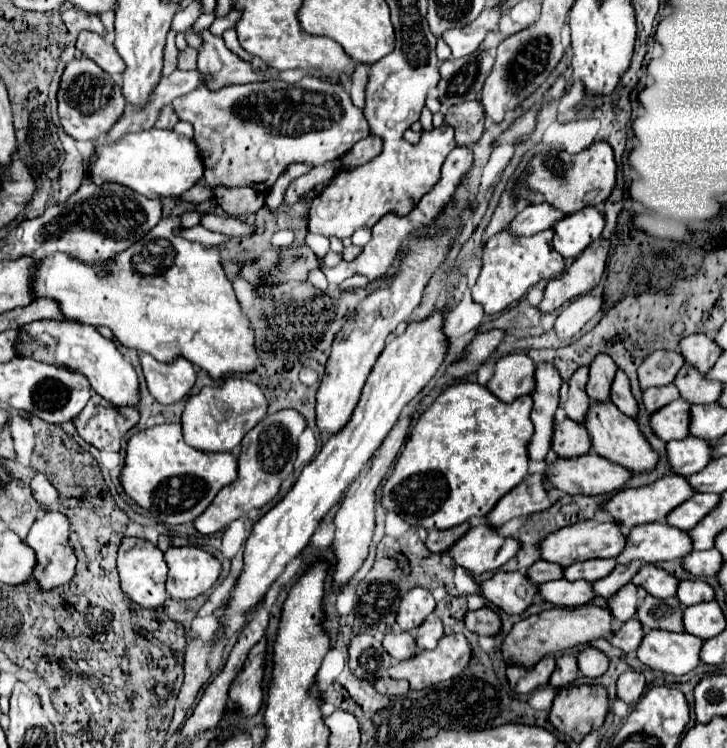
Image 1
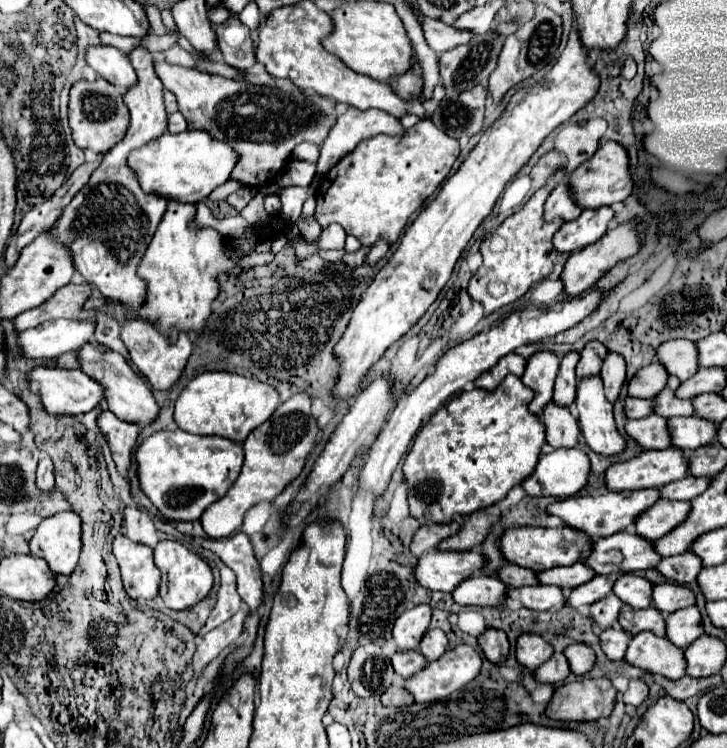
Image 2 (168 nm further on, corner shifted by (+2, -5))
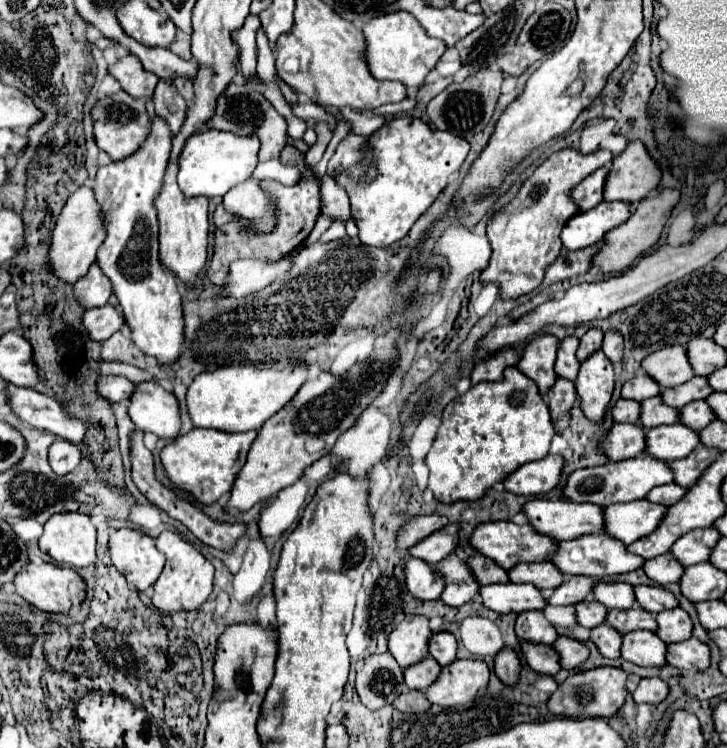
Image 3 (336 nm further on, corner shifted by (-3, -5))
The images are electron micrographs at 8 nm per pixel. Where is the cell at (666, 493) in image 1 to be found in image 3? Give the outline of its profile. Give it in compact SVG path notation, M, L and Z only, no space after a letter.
M530 499L522 505L532 529L540 535L564 541L570 537L582 537L602 533L602 507L598 505L574 505L568 501Z

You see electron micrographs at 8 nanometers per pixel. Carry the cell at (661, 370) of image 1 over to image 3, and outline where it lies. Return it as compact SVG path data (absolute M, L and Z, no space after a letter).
M644 373L626 381L624 387L622 387L622 397L624 399L634 399L638 403L644 401L644 399L650 399L658 393L660 393L660 387L656 385L656 381L650 381L650 377L644 377Z

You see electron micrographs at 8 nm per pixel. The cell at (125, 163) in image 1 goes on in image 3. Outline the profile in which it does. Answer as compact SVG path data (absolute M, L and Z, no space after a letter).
M202 129L194 133L186 141L180 157L178 185L182 193L186 197L226 195L232 187L250 179L252 171L258 165L258 149L260 149L260 139L254 135L236 135L218 129Z

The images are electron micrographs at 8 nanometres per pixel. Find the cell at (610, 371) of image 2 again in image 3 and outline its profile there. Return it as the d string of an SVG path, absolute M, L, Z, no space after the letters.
M610 329L604 333L602 351L606 353L606 357L610 357L610 361L614 365L620 365L620 361L622 361L622 335L616 329Z

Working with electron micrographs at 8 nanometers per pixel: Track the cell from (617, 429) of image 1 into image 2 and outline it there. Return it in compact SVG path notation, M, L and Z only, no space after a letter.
M599 377L581 381L575 405L579 411L579 425L583 419L583 437L595 453L619 455L625 451L625 439L615 427L613 405L605 399Z

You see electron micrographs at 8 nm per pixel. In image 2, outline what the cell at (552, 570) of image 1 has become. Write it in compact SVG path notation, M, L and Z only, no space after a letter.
M505 565L499 571L499 579L507 583L507 587L523 587L523 585L539 585L537 573L531 569L521 569L517 565Z

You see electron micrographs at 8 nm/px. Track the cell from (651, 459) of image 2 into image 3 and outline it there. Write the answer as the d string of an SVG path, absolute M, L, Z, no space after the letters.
M638 455L634 459L626 461L610 461L600 467L586 467L576 469L570 473L562 487L562 499L572 503L594 503L594 505L612 505L612 503L628 503L636 499L644 499L646 493L652 487L672 483L674 477L670 477L670 467L664 461L656 461L646 455Z

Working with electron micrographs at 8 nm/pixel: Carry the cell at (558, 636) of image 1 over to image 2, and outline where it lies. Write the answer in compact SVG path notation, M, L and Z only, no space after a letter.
M575 643L575 645L569 645L563 653L565 653L565 657L567 657L569 665L571 665L571 671L575 675L585 675L595 665L595 651L589 645Z

